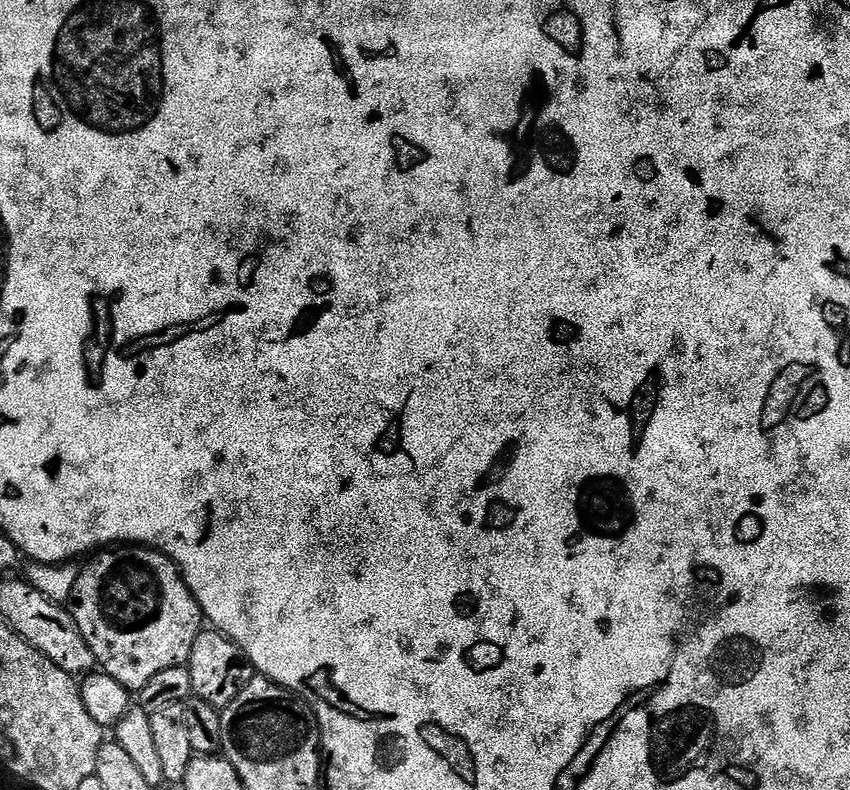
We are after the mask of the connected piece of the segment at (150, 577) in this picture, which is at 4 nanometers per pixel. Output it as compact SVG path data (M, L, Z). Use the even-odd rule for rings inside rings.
M112 546L97 551L88 562L74 582L70 611L80 637L94 650L96 663L105 674L114 682L122 682L124 688L139 690L158 670L187 665L190 650L202 631L202 613L176 563L163 552L143 546Z

